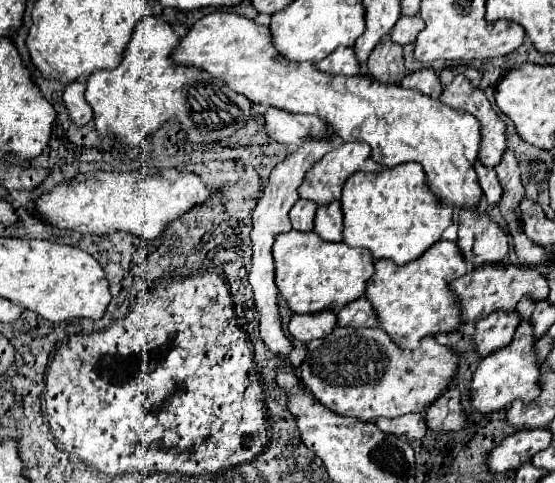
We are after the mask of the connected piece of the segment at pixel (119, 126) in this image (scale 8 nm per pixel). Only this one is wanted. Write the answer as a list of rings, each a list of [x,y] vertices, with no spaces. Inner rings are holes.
[[[144,17],[130,37],[122,63],[112,71],[94,71],[88,77],[86,101],[94,109],[96,129],[102,137],[112,135],[116,139],[126,139],[126,143],[132,147],[138,147],[144,137],[152,135],[174,117],[176,107],[180,107],[176,117],[182,125],[182,131],[188,143],[194,145],[224,141],[246,125],[246,121],[250,119],[252,103],[244,95],[230,91],[220,79],[208,79],[206,71],[176,65],[170,59],[176,43],[178,35],[166,21]],[[152,83],[154,89],[150,89]],[[218,89],[222,93],[228,93],[228,99],[224,101],[220,111],[212,111],[210,93]]]

